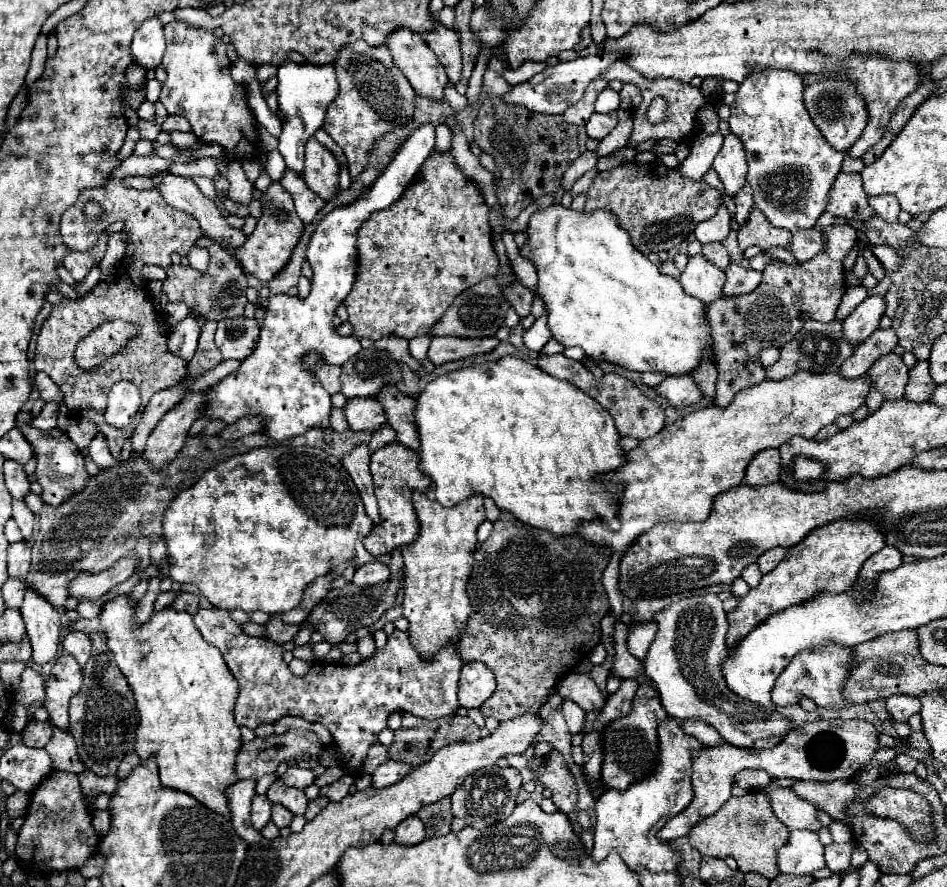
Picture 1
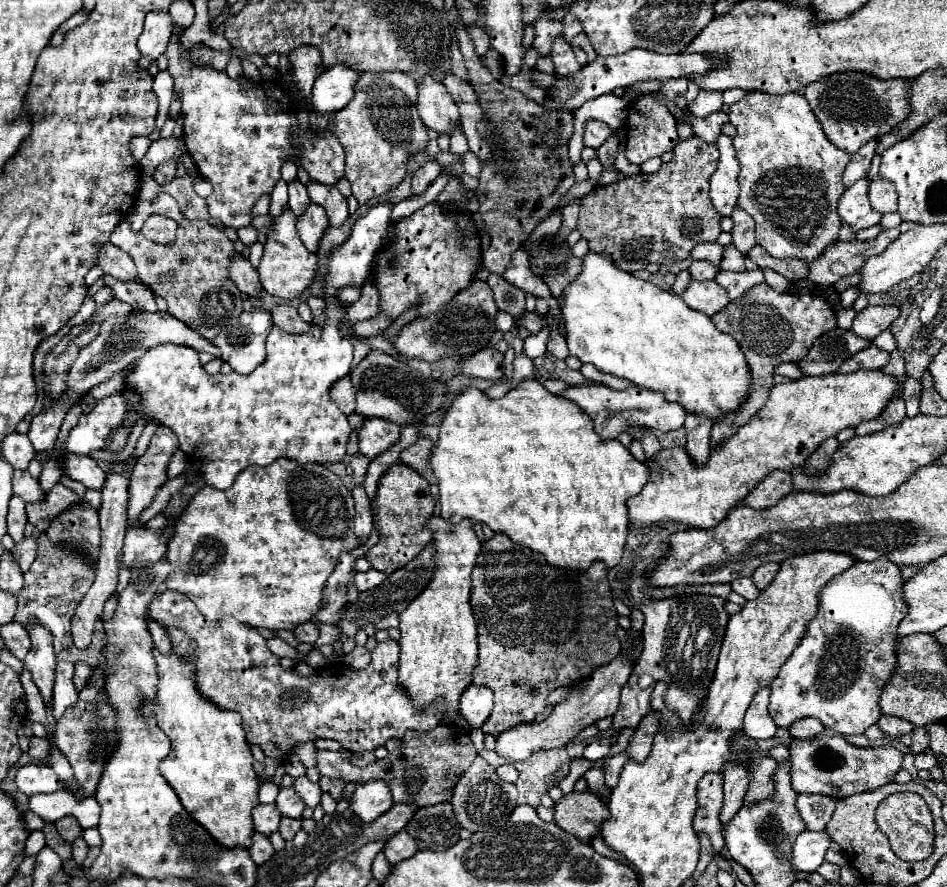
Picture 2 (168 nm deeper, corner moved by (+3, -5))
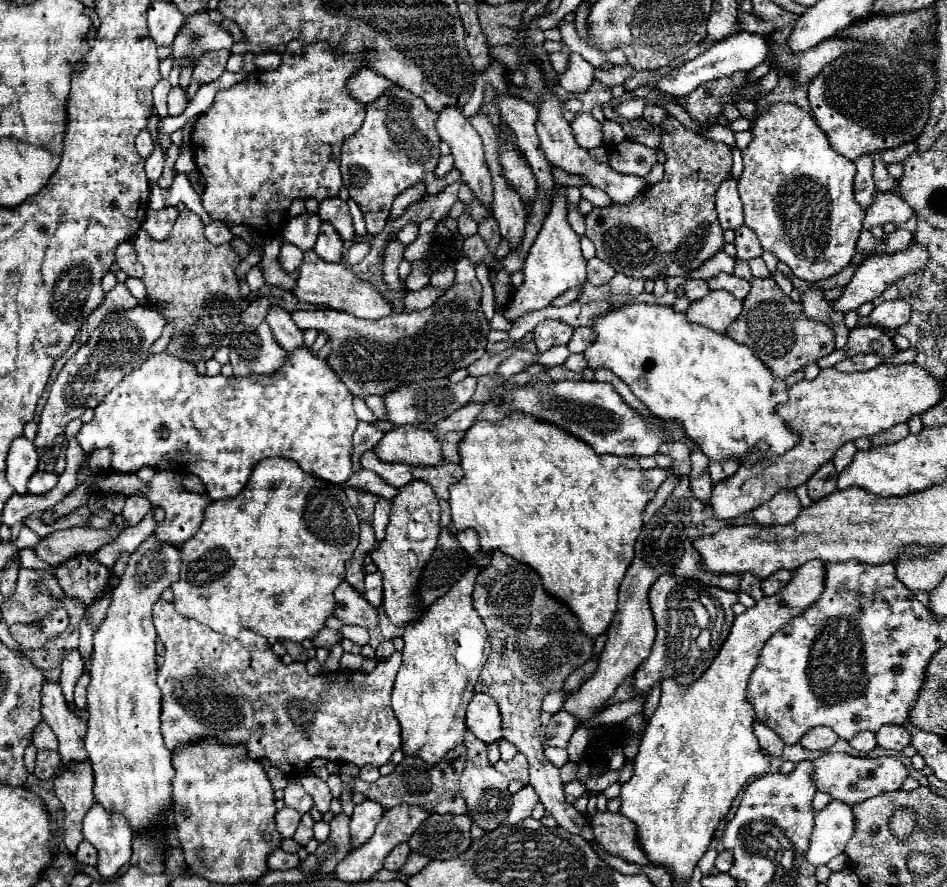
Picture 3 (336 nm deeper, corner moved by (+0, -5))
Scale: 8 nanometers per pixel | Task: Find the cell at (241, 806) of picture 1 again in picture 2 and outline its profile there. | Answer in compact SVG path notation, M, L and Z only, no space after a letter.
M255 832L255 836L253 836L253 844L251 844L251 848L249 848L249 854L251 854L253 862L259 866L259 864L269 862L269 860L273 858L275 850L273 850L273 846L271 846L271 842L269 842L269 838L267 838L265 834Z

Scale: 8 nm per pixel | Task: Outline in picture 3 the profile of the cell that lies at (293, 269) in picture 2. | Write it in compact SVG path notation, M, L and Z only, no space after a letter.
M314 250L304 252L304 260L298 268L298 278L296 278L296 284L292 288L292 294L302 302L324 304L332 310L352 312L352 316L358 316L358 318L378 320L378 318L384 318L384 316L390 314L390 306L384 302L380 292L370 282L358 280L342 264L330 264L330 262L320 260L320 256L316 256Z

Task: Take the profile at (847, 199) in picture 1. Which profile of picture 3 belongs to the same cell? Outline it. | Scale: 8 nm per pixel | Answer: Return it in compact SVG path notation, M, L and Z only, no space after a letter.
M876 192L874 202L866 210L866 216L864 216L862 226L866 230L870 230L872 226L884 226L886 222L902 224L910 216L912 216L912 208L898 194L892 194L892 192Z

